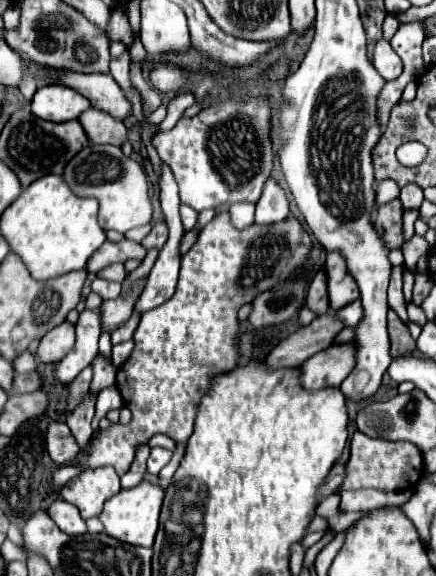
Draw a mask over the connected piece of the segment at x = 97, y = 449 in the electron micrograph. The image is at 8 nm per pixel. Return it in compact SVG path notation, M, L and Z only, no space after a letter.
M221 211L213 217L209 225L199 233L195 245L181 257L181 271L175 295L165 301L161 307L151 309L141 315L141 321L135 329L135 349L131 357L117 371L117 387L125 401L125 407L133 407L133 419L129 425L111 425L107 429L97 429L91 441L91 451L81 451L73 461L65 465L49 467L61 469L79 465L81 471L97 469L103 465L115 467L117 475L125 475L135 459L135 451L139 445L145 445L153 435L163 433L173 441L187 441L193 433L197 407L201 397L209 393L209 385L213 377L227 375L239 365L239 319L237 313L241 305L251 303L259 293L273 289L281 279L287 279L295 267L299 267L311 251L311 237L301 227L297 219L287 219L281 227L257 227L251 225L243 231L237 231L229 223L229 213Z

